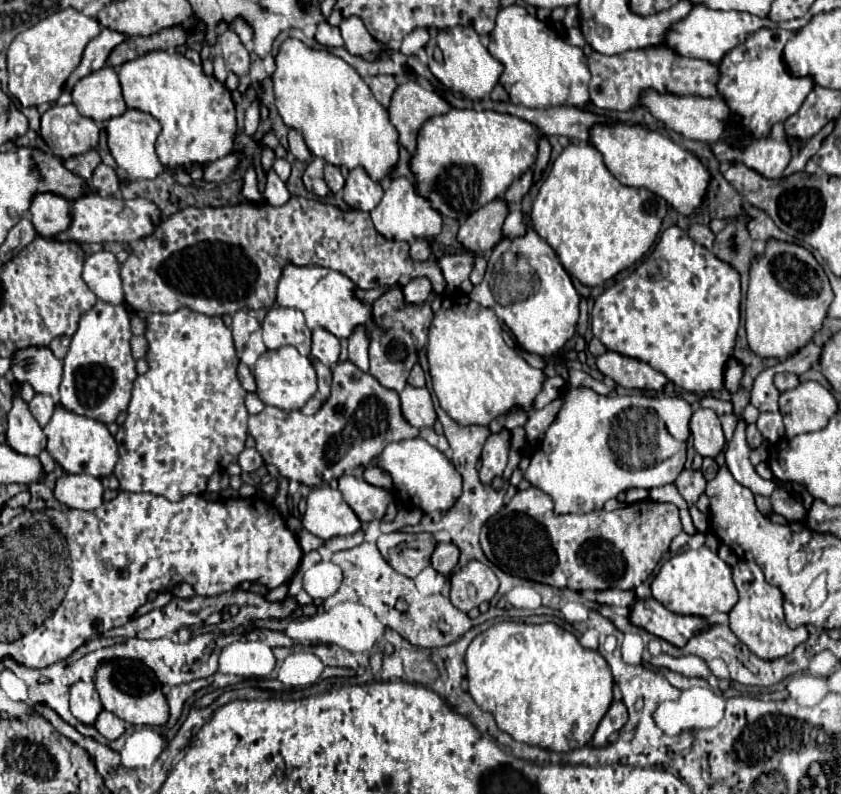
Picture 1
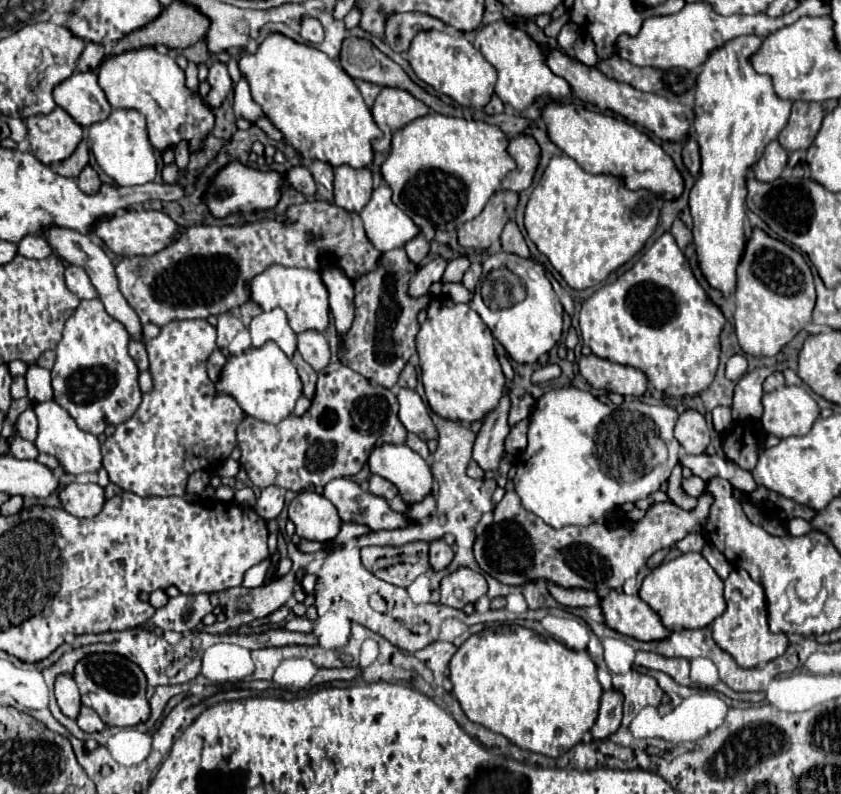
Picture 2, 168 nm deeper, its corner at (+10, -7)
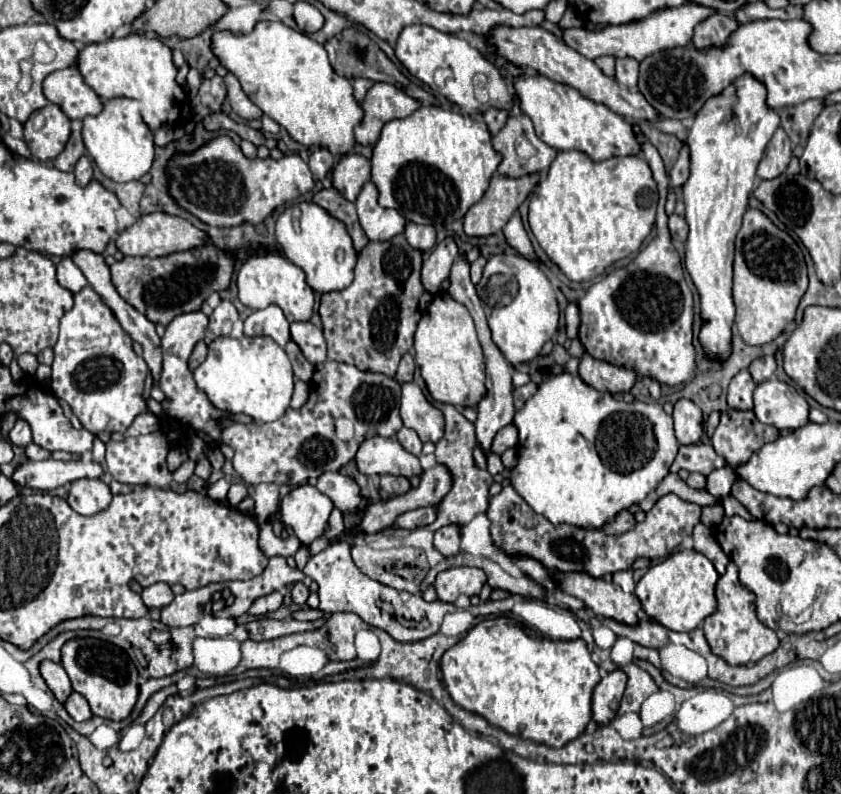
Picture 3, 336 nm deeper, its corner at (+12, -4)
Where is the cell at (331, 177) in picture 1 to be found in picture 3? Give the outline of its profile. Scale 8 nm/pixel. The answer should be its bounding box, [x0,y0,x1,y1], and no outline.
[309,147,335,181]

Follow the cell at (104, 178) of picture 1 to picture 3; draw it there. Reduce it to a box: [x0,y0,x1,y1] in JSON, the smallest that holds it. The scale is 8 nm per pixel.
[75,155,93,187]

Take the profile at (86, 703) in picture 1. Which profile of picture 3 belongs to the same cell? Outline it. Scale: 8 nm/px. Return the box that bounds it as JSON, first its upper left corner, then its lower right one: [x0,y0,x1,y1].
[41,661,73,703]

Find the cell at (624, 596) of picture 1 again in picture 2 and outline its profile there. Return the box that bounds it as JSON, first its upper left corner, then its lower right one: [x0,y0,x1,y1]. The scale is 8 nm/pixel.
[547,582,599,608]

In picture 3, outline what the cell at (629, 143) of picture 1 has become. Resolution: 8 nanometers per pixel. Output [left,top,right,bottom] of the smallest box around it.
[515,73,641,161]

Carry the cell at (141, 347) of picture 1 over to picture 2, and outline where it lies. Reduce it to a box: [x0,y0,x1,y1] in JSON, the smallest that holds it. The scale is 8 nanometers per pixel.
[129,340,149,371]

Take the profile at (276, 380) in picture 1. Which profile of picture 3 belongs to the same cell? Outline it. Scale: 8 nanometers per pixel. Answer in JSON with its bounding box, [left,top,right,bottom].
[195,337,293,423]

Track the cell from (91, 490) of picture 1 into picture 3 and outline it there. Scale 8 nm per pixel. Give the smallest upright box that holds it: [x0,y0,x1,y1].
[67,479,111,515]

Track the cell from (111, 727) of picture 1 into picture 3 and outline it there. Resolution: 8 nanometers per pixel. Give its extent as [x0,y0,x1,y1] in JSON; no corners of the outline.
[65,693,93,723]

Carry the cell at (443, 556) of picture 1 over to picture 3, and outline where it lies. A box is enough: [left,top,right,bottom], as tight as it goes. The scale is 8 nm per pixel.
[435,525,461,557]

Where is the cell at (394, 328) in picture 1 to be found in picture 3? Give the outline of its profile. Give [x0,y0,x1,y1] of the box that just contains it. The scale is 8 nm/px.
[319,235,423,377]

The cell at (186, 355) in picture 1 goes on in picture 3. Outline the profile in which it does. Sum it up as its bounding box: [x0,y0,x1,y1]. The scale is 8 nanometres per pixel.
[107,311,249,491]

